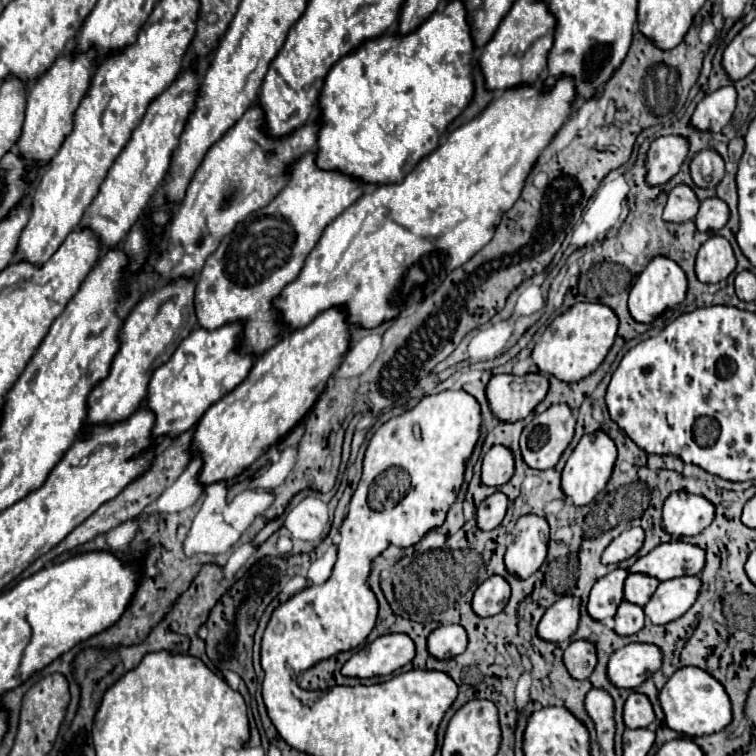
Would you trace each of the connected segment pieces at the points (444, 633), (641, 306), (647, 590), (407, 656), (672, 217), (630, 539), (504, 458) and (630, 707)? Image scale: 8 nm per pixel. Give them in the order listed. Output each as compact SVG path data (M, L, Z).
M442 624L428 636L428 654L436 660L450 660L466 650L466 630L458 624Z
M658 256L658 258L650 260L646 270L634 282L634 286L630 290L630 298L628 298L628 310L634 320L638 320L642 324L650 324L664 310L678 306L684 300L684 296L686 296L686 276L684 276L682 268L674 260Z
M628 574L626 582L624 582L624 600L644 606L650 596L654 594L654 590L658 588L658 580L644 576L644 574Z
M386 634L358 650L342 666L342 674L352 678L386 676L406 666L412 658L414 642L406 634Z
M680 184L680 186L676 186L676 188L668 194L668 204L666 204L666 208L664 208L664 216L662 216L662 218L664 218L666 222L682 224L682 222L692 220L692 218L696 216L698 206L700 206L700 202L698 202L696 194L694 194L688 186Z
M630 528L624 530L618 538L614 538L608 548L602 554L602 564L614 564L614 562L622 562L630 556L634 556L644 542L644 530L642 528Z
M492 446L482 460L482 484L484 486L504 486L514 474L514 456L504 446Z
M632 692L624 702L624 724L626 728L646 728L654 722L652 704L644 694Z

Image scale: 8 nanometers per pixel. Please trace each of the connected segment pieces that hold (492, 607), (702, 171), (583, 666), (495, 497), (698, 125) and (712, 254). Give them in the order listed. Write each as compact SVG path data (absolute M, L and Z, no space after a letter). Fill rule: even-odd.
M490 576L484 584L478 586L472 598L472 610L476 616L490 618L504 610L510 598L510 586L500 576Z
M702 150L690 162L690 176L698 188L714 188L724 176L724 160L714 150Z
M588 640L570 642L564 650L564 666L574 680L586 680L596 666L596 650Z
M494 492L492 496L488 496L476 512L476 524L482 530L494 530L500 526L504 514L508 508L508 498L502 492Z
M734 86L720 88L712 94L708 94L702 102L698 102L690 126L700 132L720 132L732 118L736 108L736 90Z
M710 236L698 250L696 276L706 284L718 284L726 280L736 268L732 246L722 236Z

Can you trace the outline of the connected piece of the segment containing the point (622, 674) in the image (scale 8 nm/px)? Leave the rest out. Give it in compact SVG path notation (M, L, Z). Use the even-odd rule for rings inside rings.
M628 644L608 660L608 680L616 688L636 690L662 664L662 654L654 644Z

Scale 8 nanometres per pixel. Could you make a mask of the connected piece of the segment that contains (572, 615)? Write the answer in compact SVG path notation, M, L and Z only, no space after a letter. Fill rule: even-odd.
M562 596L544 612L536 628L538 638L556 644L566 642L576 632L578 618L580 618L580 598Z

